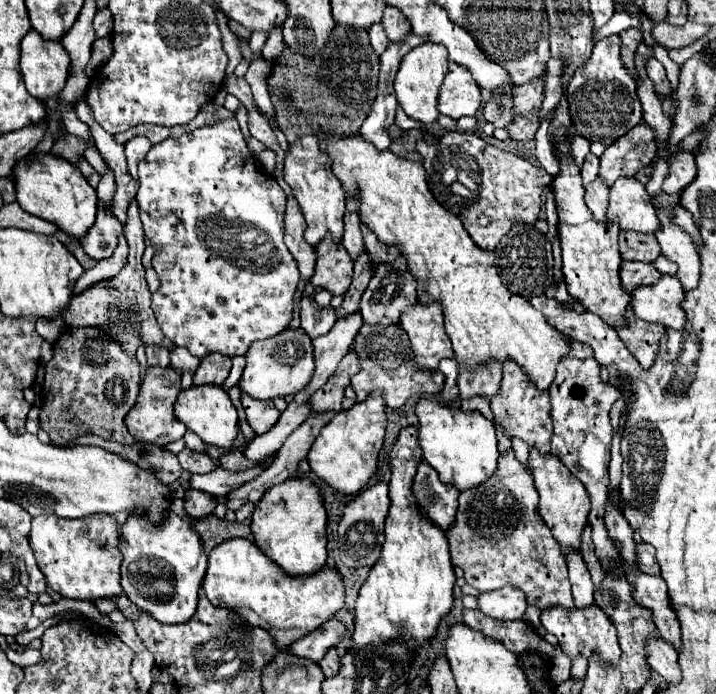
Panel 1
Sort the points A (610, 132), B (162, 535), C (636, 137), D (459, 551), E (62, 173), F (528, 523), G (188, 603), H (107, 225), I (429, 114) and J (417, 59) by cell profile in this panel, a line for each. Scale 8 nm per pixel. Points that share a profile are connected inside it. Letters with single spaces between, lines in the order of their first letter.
A
B G
C
D F
E
H
I J

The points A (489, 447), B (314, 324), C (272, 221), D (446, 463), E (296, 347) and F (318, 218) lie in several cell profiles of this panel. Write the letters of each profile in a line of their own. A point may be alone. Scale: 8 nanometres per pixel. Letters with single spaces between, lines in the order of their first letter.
A D
B
C
E
F

